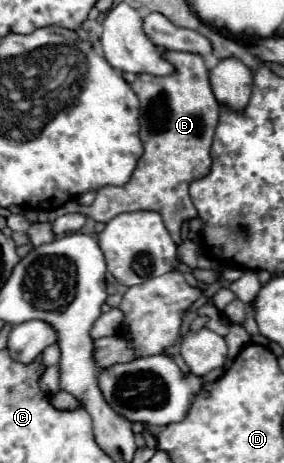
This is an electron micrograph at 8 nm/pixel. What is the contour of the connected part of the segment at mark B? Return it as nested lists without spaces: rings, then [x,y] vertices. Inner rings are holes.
[[[159,50],[163,54],[163,58],[167,62],[171,62],[175,66],[175,72],[169,76],[153,76],[153,74],[139,74],[135,78],[135,82],[131,84],[133,92],[137,94],[139,102],[141,102],[141,142],[143,142],[143,156],[137,160],[135,172],[131,176],[131,180],[125,186],[103,186],[97,192],[97,198],[91,206],[81,206],[76,201],[71,200],[63,206],[49,212],[49,221],[53,222],[60,215],[72,212],[81,212],[85,216],[95,218],[97,222],[109,222],[111,218],[115,218],[117,214],[123,212],[137,212],[137,210],[149,210],[149,212],[157,212],[161,214],[171,238],[179,244],[181,236],[181,224],[189,218],[197,216],[197,210],[189,198],[189,184],[195,178],[201,178],[209,172],[211,168],[211,156],[209,156],[209,148],[211,148],[211,140],[219,122],[219,102],[213,96],[211,84],[209,84],[209,70],[203,62],[203,58],[199,54],[191,54],[191,52],[171,52],[171,50]]]

